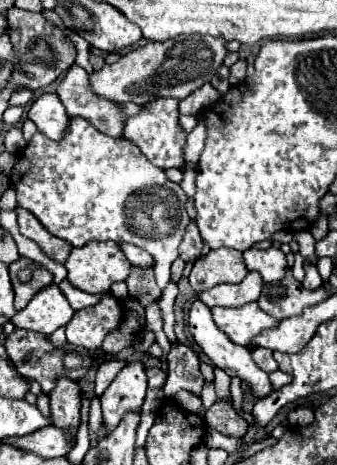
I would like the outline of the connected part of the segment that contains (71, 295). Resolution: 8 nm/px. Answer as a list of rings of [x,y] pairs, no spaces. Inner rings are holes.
[[[64,279],[58,287],[60,287],[60,291],[66,295],[66,299],[70,301],[70,305],[72,305],[74,311],[100,303],[100,297],[98,297],[98,295],[86,295],[86,291],[78,291],[78,289],[74,289],[66,279]]]

